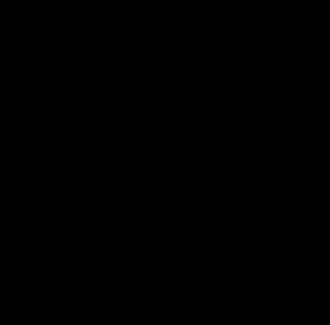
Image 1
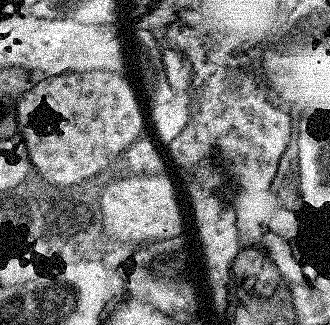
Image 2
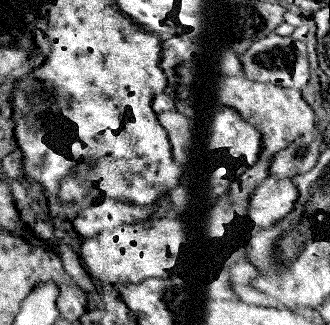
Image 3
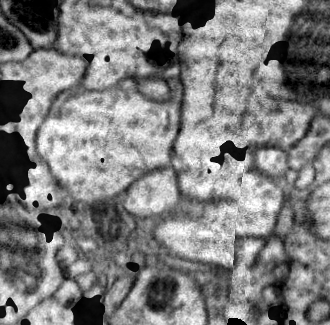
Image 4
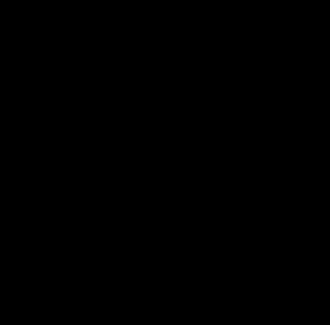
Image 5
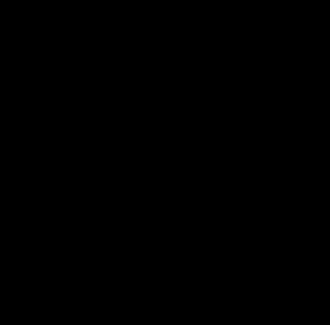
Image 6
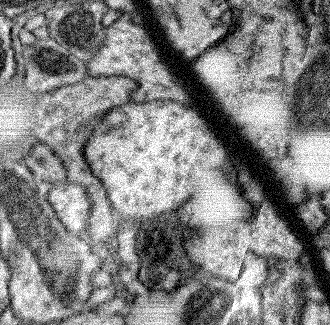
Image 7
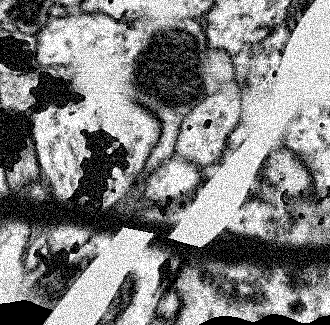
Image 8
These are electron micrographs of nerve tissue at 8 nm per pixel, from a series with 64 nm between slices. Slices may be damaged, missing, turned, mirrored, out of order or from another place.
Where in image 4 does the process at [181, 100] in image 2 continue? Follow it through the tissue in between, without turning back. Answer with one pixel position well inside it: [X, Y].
[151, 88]

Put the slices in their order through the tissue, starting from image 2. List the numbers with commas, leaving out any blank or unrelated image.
2, 8, 3, 7, 4

